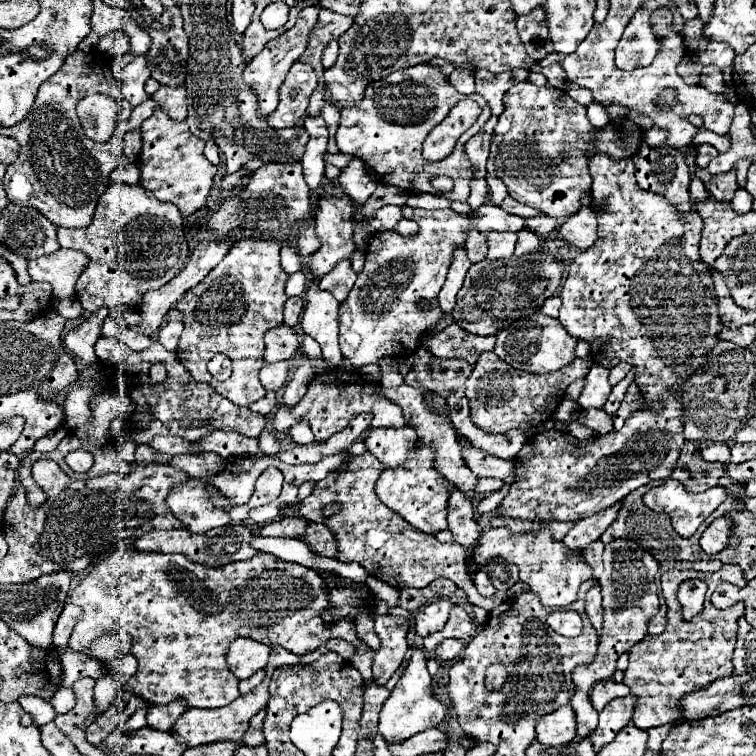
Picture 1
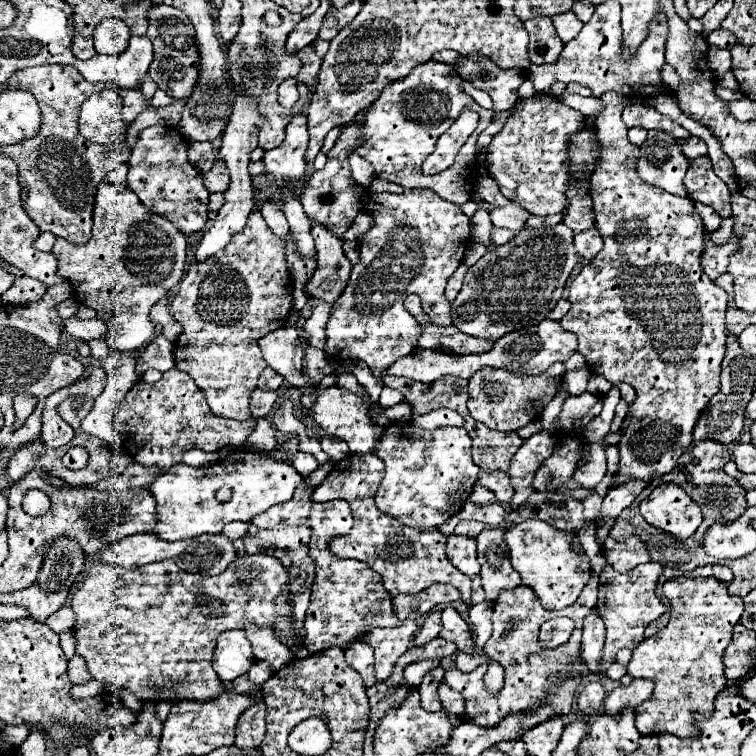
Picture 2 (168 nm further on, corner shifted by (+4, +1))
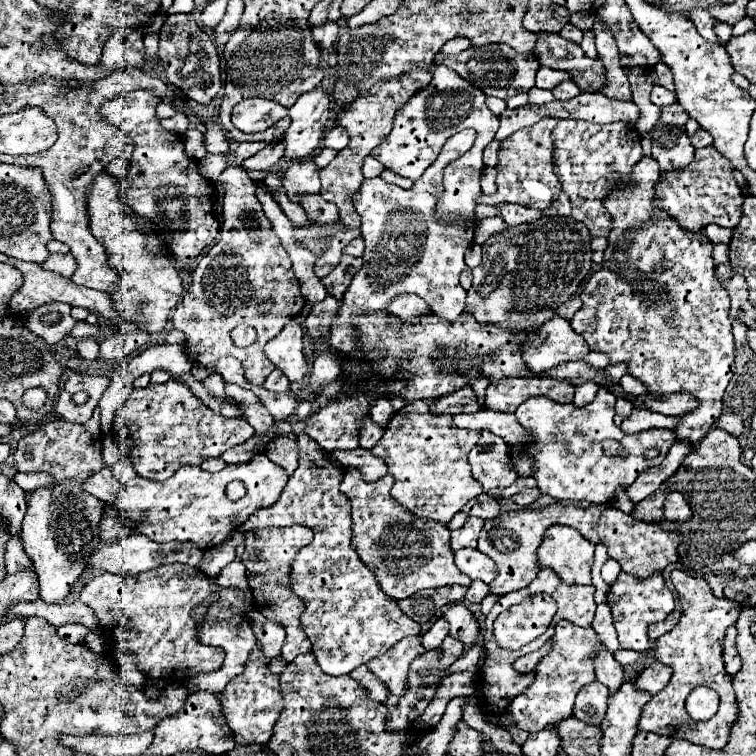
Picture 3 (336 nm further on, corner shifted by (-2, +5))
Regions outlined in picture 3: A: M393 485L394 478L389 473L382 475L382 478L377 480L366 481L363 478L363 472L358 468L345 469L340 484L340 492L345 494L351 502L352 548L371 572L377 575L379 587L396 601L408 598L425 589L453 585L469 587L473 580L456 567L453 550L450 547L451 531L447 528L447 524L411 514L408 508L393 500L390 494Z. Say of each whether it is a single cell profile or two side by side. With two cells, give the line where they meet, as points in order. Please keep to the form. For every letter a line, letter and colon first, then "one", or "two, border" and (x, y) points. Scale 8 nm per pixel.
A: one

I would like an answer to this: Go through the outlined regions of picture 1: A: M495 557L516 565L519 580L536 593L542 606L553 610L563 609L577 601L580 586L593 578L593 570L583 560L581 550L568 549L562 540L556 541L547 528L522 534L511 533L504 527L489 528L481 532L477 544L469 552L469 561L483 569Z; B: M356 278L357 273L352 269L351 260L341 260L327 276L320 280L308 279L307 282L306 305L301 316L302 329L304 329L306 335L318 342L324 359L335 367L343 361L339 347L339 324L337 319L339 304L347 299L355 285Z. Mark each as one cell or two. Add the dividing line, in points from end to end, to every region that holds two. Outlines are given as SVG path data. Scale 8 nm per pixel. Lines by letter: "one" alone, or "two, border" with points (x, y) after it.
A: one
B: two, border (319, 280), (318, 286), (326, 290), (339, 303)

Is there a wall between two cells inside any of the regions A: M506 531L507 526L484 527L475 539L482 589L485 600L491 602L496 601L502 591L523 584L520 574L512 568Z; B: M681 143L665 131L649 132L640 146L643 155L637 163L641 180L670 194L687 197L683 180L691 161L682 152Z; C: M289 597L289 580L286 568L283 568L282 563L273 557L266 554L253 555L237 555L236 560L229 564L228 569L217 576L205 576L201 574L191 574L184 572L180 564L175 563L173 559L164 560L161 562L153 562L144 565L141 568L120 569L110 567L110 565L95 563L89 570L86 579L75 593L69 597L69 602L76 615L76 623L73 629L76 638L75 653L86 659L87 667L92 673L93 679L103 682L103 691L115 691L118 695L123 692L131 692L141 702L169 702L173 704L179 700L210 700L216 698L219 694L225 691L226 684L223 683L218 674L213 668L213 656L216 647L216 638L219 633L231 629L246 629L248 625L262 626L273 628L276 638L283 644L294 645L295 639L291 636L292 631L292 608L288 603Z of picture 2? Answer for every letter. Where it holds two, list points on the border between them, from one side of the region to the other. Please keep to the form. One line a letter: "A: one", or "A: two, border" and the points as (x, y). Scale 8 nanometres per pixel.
A: one
B: one
C: one

